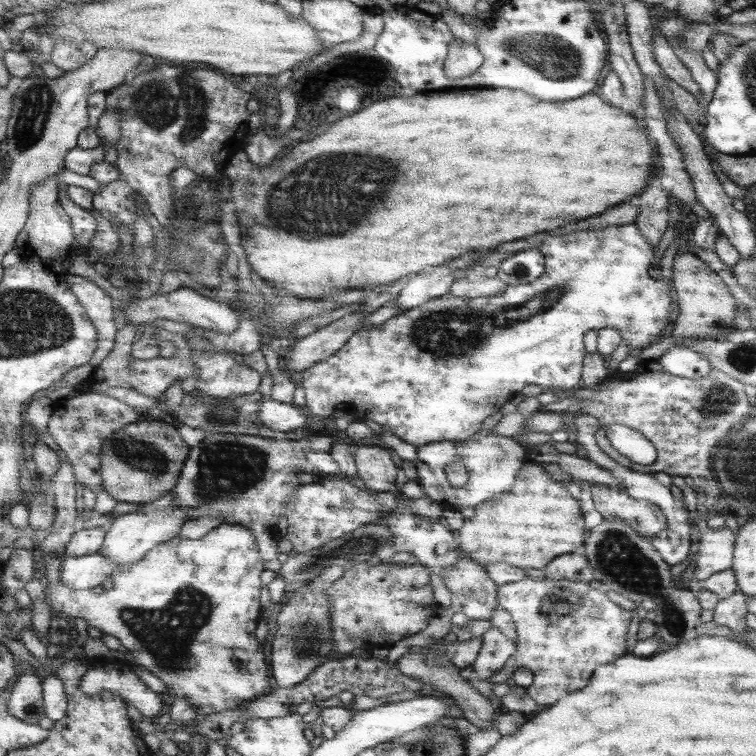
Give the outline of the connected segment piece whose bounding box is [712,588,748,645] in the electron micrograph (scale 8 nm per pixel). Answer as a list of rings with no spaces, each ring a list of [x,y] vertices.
[[[735,588],[733,594],[729,594],[723,600],[717,600],[713,608],[712,620],[719,626],[729,628],[731,632],[730,638],[739,642],[739,644],[747,645],[747,641],[743,641],[746,624],[744,621],[745,615],[748,613],[746,609],[746,597],[743,592]]]

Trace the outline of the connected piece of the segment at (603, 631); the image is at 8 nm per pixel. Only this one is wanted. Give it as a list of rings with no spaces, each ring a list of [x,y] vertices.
[[[526,577],[519,582],[501,584],[495,591],[497,591],[496,604],[510,614],[517,638],[513,654],[509,656],[501,670],[487,681],[493,684],[502,683],[516,668],[530,670],[532,682],[525,688],[525,697],[534,700],[536,705],[547,707],[563,696],[578,691],[587,684],[592,672],[600,664],[611,662],[627,653],[625,633],[631,620],[631,612],[615,605],[593,582],[583,584],[569,580],[529,580]]]

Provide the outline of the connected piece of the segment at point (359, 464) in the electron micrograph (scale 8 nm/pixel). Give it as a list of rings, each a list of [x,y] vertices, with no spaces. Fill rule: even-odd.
[[[358,445],[352,451],[356,476],[365,488],[374,491],[392,491],[396,459],[387,450],[377,445]]]

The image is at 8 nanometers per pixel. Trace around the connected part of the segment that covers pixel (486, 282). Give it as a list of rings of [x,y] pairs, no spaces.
[[[477,266],[469,268],[463,276],[453,280],[448,293],[463,298],[484,298],[498,296],[507,285],[495,277],[486,277],[483,274],[484,267]]]

